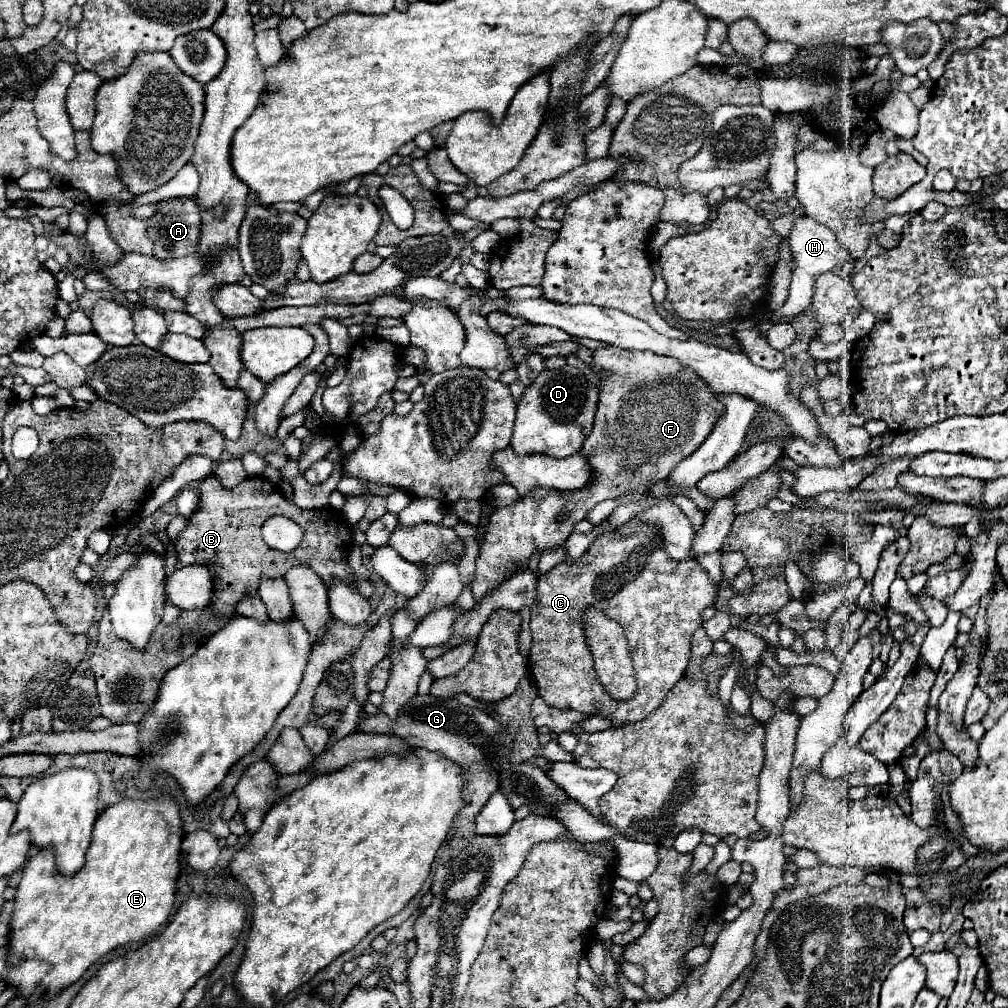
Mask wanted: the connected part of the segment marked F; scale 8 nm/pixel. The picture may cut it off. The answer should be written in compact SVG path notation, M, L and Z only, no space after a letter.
M605 344L603 348L593 350L593 364L589 368L593 372L605 372L605 376L599 380L599 404L595 424L581 448L581 454L585 454L589 458L589 464L593 466L593 484L569 492L537 486L529 494L521 496L517 502L495 508L479 550L477 572L471 584L473 596L485 596L485 592L503 582L497 580L497 568L505 568L505 564L513 564L513 560L529 560L535 550L547 550L563 544L573 532L573 524L583 520L595 504L609 498L649 492L653 484L665 480L681 460L685 460L705 442L717 420L725 414L725 406L721 406L719 394L713 394L707 382L703 382L691 368L685 368L673 358Z

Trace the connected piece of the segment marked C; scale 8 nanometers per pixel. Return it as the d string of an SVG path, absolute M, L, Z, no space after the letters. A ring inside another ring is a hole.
M639 524L633 534L621 536L617 532L605 532L597 536L585 554L577 562L561 562L547 574L537 578L537 604L531 610L531 632L533 644L529 652L529 672L537 684L543 700L559 710L577 710L585 716L601 716L611 720L613 728L623 724L639 722L659 708L665 694L681 680L685 664L689 662L689 648L695 630L701 628L701 612L715 604L719 596L719 586L709 578L709 574L699 566L697 560L669 560L663 548L661 530L653 524ZM585 606L595 606L611 620L619 622L629 640L631 660L637 680L637 696L627 704L613 700L597 682L591 652L585 642L581 642L581 610Z

